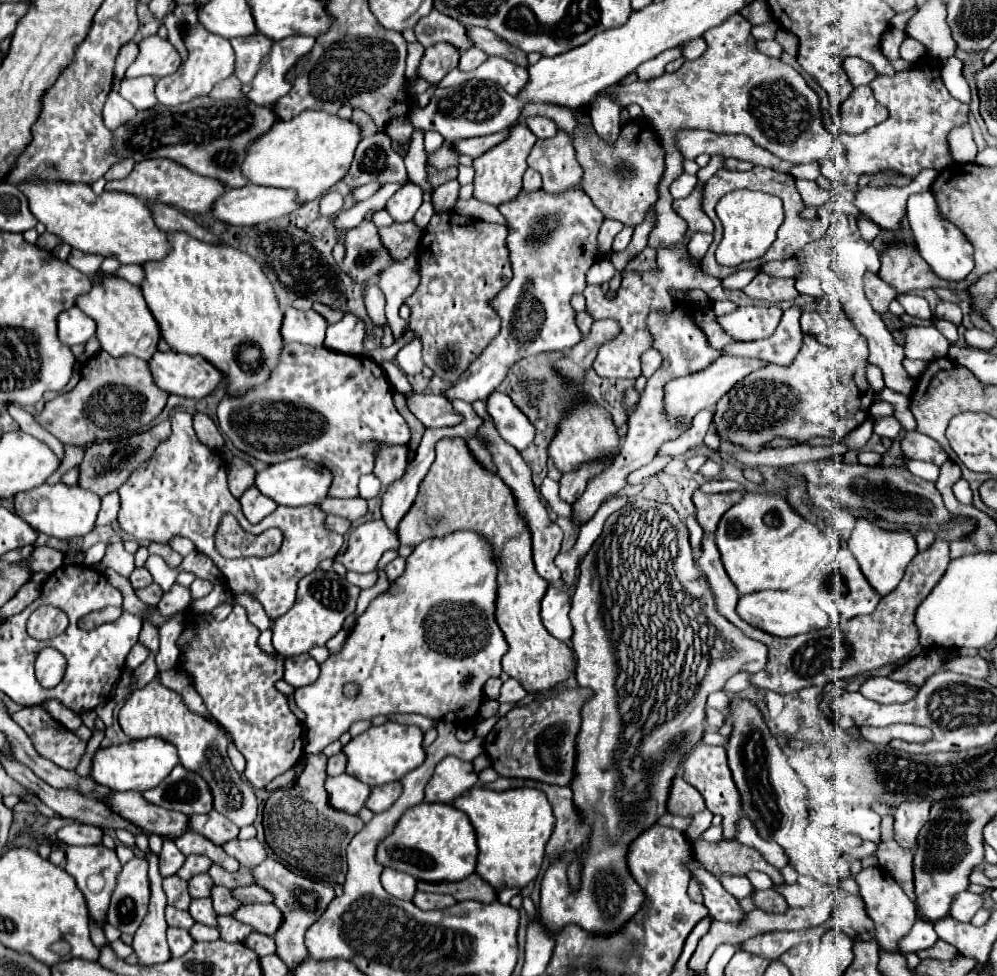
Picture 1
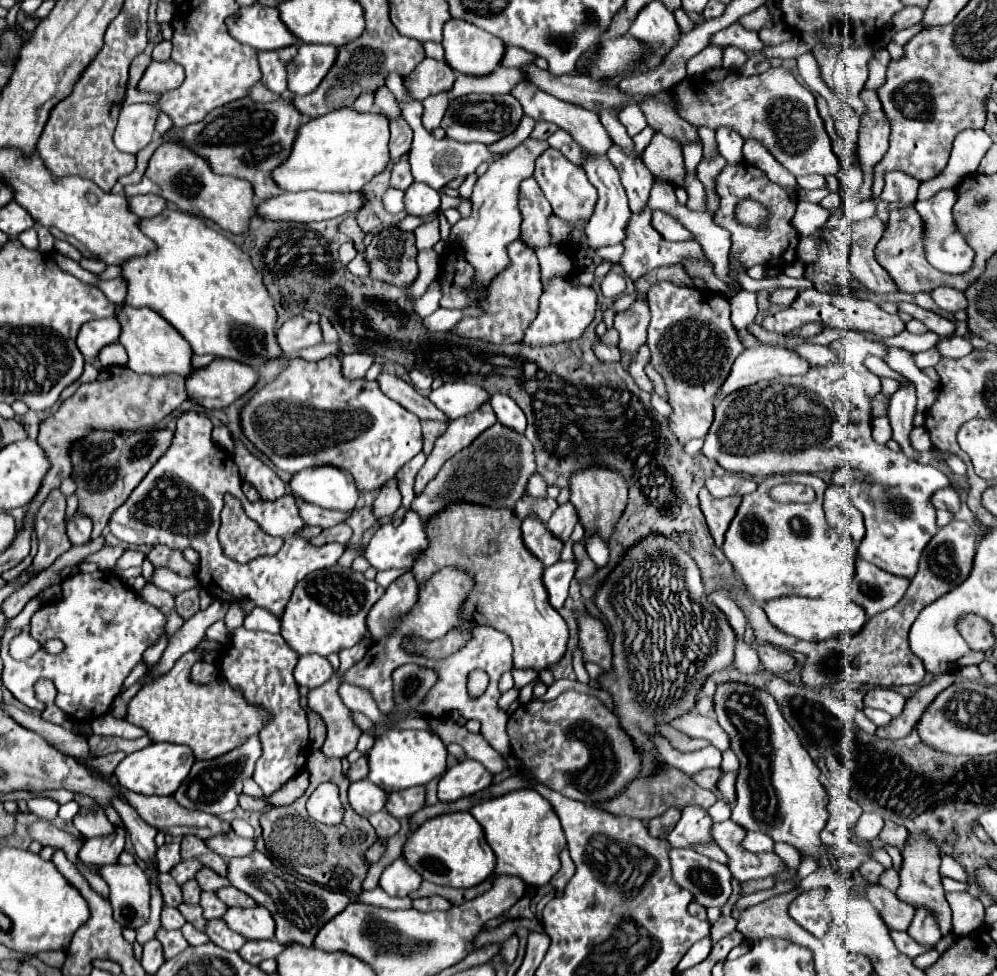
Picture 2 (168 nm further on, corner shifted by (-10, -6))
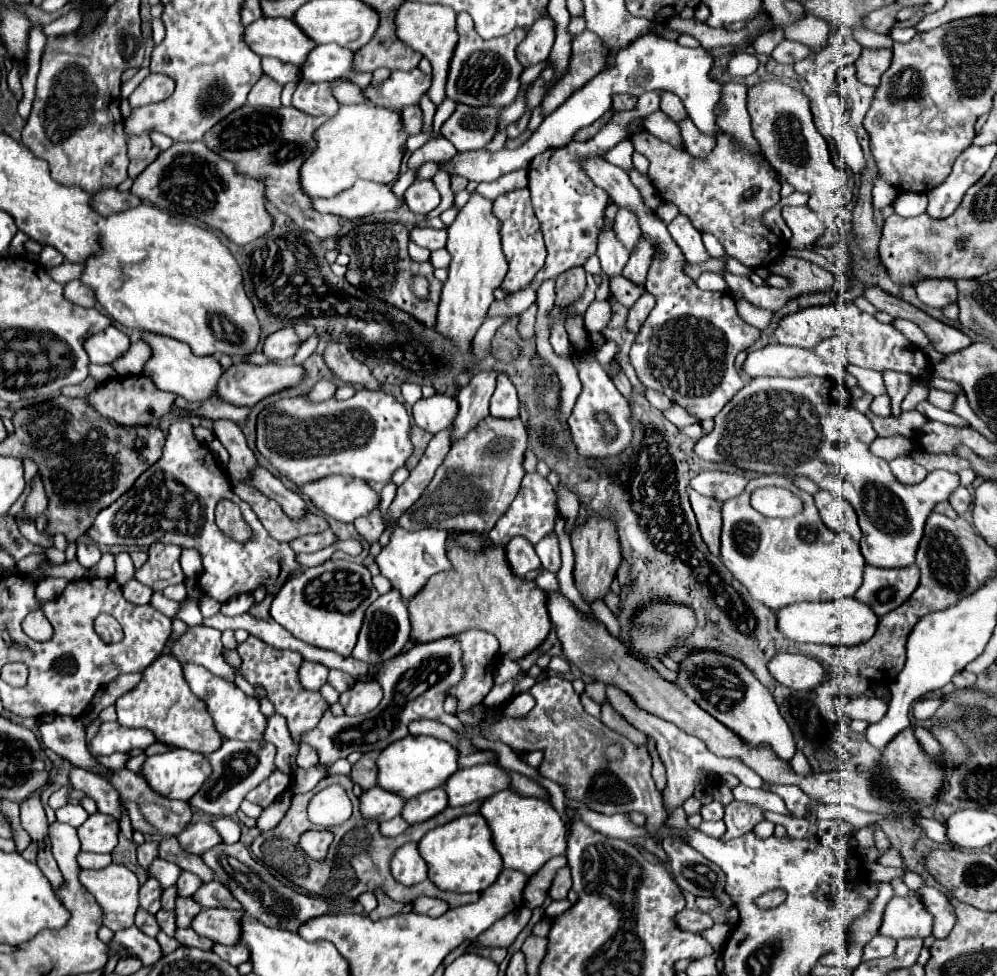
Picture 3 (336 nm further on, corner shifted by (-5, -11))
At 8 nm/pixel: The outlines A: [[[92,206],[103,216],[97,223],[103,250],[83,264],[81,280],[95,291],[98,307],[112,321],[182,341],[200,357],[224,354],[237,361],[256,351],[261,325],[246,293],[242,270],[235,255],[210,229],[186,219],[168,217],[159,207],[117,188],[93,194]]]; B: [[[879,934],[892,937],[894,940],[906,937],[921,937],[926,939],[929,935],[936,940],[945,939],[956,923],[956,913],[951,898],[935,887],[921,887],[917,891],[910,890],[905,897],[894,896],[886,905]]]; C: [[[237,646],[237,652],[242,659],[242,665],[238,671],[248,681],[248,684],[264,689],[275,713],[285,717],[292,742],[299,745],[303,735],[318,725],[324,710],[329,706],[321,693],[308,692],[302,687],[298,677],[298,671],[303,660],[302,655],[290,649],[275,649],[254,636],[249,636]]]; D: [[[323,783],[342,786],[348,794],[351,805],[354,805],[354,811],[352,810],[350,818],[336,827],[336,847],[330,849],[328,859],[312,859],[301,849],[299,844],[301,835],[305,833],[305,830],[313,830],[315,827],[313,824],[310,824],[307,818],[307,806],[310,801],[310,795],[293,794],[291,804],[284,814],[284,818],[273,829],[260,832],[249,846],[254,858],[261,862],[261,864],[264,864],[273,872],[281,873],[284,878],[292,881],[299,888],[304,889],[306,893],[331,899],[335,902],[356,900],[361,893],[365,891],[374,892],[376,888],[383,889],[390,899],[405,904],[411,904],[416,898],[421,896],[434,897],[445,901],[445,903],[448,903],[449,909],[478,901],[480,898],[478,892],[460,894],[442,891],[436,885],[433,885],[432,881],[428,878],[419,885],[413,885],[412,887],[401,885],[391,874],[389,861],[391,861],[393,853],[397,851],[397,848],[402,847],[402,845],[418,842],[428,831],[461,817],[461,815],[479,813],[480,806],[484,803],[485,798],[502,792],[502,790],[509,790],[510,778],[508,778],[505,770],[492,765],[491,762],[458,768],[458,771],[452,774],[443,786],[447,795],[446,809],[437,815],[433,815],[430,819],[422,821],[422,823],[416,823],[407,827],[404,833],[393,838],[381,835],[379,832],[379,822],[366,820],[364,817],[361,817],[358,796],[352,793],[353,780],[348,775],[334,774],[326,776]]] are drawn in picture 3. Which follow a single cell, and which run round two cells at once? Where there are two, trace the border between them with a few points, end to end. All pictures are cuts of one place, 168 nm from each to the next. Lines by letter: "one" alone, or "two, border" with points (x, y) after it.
A: two, border (142, 202), (124, 211), (115, 212), (103, 217)
B: two, border (917, 891), (933, 917), (932, 934)
C: one
D: two, border (483, 800), (479, 798), (468, 804), (447, 806)

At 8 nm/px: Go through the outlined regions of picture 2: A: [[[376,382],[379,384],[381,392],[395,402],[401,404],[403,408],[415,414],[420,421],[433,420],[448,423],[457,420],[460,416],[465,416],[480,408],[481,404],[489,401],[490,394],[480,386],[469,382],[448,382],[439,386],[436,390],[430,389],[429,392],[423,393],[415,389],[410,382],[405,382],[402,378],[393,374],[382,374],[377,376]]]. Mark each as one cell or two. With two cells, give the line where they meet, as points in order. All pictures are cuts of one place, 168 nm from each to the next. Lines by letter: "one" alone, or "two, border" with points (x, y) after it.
A: two, border (427, 393), (427, 398), (448, 421)

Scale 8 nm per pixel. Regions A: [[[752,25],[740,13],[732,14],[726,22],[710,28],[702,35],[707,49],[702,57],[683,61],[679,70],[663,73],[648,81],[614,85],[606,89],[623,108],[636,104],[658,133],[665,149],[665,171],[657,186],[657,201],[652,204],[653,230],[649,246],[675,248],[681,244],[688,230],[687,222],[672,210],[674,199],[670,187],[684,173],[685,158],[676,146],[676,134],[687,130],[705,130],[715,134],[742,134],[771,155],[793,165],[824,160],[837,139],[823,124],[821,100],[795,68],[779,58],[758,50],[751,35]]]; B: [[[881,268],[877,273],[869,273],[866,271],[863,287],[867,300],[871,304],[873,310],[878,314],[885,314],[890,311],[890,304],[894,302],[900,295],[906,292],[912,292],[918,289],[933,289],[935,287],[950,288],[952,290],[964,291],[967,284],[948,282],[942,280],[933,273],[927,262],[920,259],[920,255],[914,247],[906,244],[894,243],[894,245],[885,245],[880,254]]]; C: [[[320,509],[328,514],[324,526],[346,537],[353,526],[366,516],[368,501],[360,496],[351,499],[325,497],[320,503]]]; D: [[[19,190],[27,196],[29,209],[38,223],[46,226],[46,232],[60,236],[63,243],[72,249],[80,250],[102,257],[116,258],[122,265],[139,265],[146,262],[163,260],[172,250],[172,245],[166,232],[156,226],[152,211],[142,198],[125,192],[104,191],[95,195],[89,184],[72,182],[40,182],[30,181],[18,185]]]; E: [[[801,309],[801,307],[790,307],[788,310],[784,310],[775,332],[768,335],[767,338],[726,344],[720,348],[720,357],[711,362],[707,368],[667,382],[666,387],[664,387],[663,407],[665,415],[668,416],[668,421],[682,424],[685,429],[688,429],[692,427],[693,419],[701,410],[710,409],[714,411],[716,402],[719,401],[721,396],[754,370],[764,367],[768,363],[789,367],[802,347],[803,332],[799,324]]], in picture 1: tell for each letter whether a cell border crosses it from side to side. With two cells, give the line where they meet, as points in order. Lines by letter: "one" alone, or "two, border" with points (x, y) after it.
A: one
B: two, border (878, 274), (889, 284), (898, 295)
C: two, border (328, 515), (334, 514), (346, 517), (354, 524)
D: one
E: two, border (720, 357), (724, 355), (754, 357), (768, 362)

